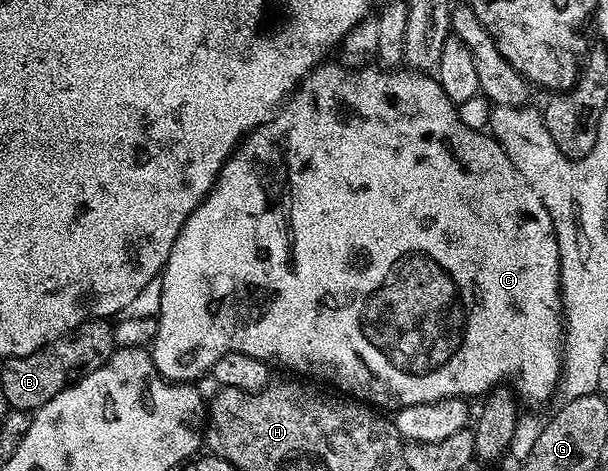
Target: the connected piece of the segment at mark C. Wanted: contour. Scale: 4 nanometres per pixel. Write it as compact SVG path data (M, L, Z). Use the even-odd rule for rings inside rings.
M368 66L365 70L356 70L353 74L342 74L338 70L324 70L317 68L288 95L286 101L277 109L268 121L249 130L244 135L239 146L232 151L232 155L224 161L220 175L212 190L196 206L195 212L184 222L180 234L176 237L174 248L168 257L168 263L158 279L160 286L160 314L156 334L150 343L150 353L158 372L169 382L195 383L195 378L200 378L211 371L212 365L224 354L245 354L262 358L269 363L281 362L288 370L297 370L300 374L309 374L312 378L321 378L332 386L337 386L337 391L351 396L356 400L371 400L373 403L381 402L384 406L399 408L402 406L421 406L427 402L437 402L443 398L471 399L471 394L483 396L489 390L509 382L511 389L517 395L521 394L528 402L544 402L551 394L557 391L560 380L560 359L562 357L562 307L560 304L559 287L559 258L557 256L556 233L552 230L550 214L538 200L534 188L526 184L522 172L514 168L510 156L502 148L500 142L492 137L491 133L481 130L471 130L462 123L457 116L457 107L442 92L439 82L435 77L425 76L420 72L413 72L408 68L377 68Z

